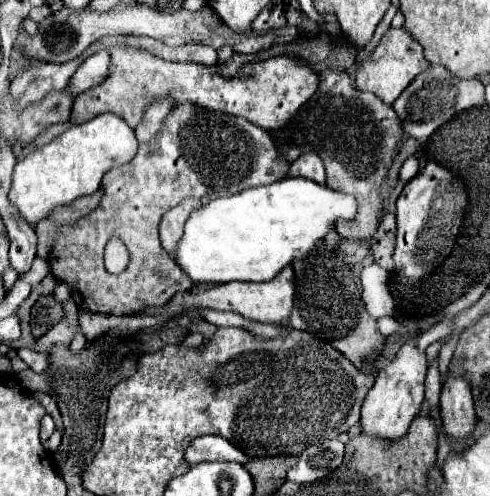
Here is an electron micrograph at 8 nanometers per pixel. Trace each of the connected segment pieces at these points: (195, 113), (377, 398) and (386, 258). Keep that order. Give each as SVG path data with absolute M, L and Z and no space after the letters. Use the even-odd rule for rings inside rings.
M190 102L178 104L164 118L158 134L150 142L140 144L138 154L128 164L112 168L104 176L102 186L100 186L104 188L100 206L92 210L88 216L80 218L74 226L62 228L48 258L52 274L58 282L64 282L70 286L72 300L78 304L80 310L98 312L98 314L130 316L146 306L154 306L154 308L166 306L174 294L190 290L192 282L184 276L184 272L172 262L172 258L160 246L160 240L158 240L160 218L170 208L180 204L184 198L226 196L228 188L230 188L230 194L236 194L246 188L282 180L286 172L288 172L288 164L284 160L276 160L276 148L266 130L232 114L214 112L208 108L194 106ZM112 236L118 236L130 252L128 268L122 274L110 274L104 268L104 246Z
M408 342L400 348L394 360L388 360L382 370L376 374L376 382L366 394L366 400L362 404L362 430L372 436L382 436L388 440L398 440L408 432L408 426L412 418L418 414L420 404L424 402L424 378L428 370L428 360L422 350L416 348L416 344Z
M386 214L380 222L380 228L374 236L372 244L372 256L378 266L384 270L392 270L392 252L394 252L394 240L396 240L396 218L394 214Z

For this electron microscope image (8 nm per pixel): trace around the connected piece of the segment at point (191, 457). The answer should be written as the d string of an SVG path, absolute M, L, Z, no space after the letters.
M200 436L190 442L190 446L184 452L184 458L188 464L198 464L206 460L228 460L228 462L240 462L246 464L248 456L240 452L236 446L232 446L222 436Z

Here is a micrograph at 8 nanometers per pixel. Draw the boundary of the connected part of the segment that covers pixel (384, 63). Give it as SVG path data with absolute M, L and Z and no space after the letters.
M390 28L382 36L372 56L360 64L356 72L356 88L362 92L368 90L376 94L380 100L384 100L384 104L392 104L404 92L404 88L428 66L430 64L422 54L422 46L416 40L412 40L412 36L404 28Z

